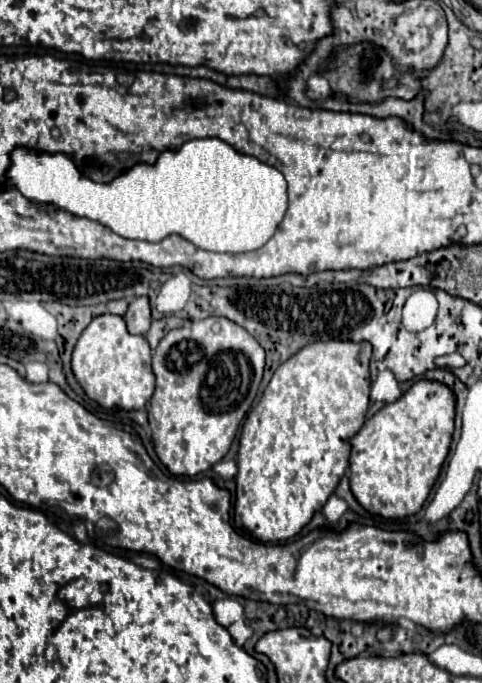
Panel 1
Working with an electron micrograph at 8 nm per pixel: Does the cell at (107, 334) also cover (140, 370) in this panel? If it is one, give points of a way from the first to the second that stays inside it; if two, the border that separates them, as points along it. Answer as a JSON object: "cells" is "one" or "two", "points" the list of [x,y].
{"cells":"one","points":[[116,372]]}

